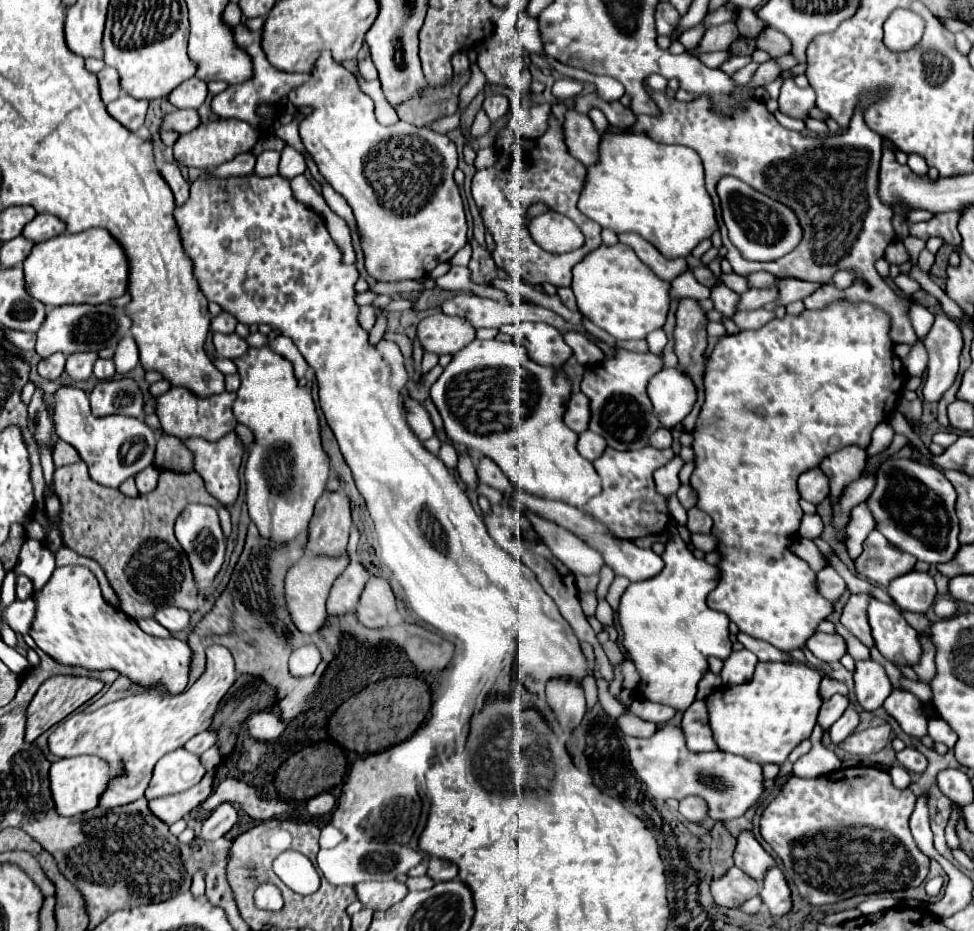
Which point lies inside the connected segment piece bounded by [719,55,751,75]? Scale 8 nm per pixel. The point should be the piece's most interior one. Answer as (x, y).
(734, 64)

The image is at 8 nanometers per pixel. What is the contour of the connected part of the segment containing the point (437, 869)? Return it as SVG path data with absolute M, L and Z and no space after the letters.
M431 857L429 865L427 865L427 877L431 877L435 883L451 881L457 877L457 865L453 865L451 861L445 861L445 859Z

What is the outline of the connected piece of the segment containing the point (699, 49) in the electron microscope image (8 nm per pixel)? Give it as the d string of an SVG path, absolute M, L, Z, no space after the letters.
M723 23L717 27L711 27L705 31L703 39L699 41L699 45L695 49L691 49L689 53L697 55L697 53L711 53L711 51L723 51L729 49L731 43L739 37L737 25L735 23Z

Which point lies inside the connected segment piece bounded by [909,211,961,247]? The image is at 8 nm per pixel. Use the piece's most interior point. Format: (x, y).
(944, 225)

